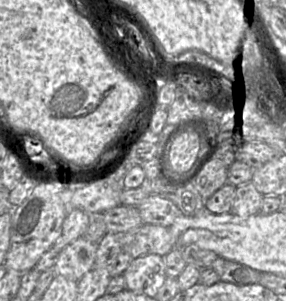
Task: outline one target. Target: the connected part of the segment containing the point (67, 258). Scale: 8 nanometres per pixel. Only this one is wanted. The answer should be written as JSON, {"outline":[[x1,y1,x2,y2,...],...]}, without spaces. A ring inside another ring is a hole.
{"outline":[[84,236,68,244,59,254,54,266,56,275,79,281,84,274,95,266,97,243]]}

